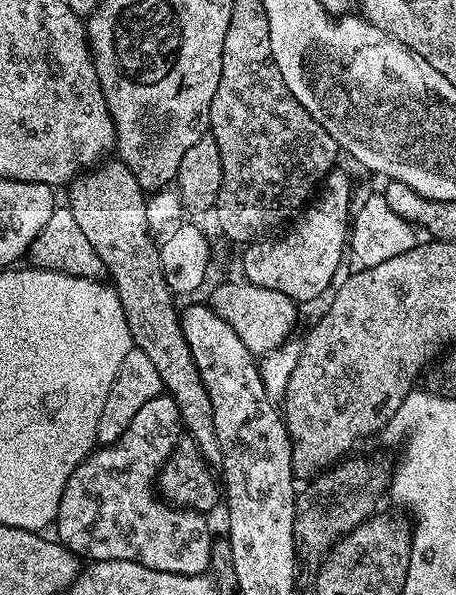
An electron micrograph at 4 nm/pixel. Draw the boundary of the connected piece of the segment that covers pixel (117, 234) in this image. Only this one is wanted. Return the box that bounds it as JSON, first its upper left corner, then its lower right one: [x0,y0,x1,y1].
[67,158,225,466]

